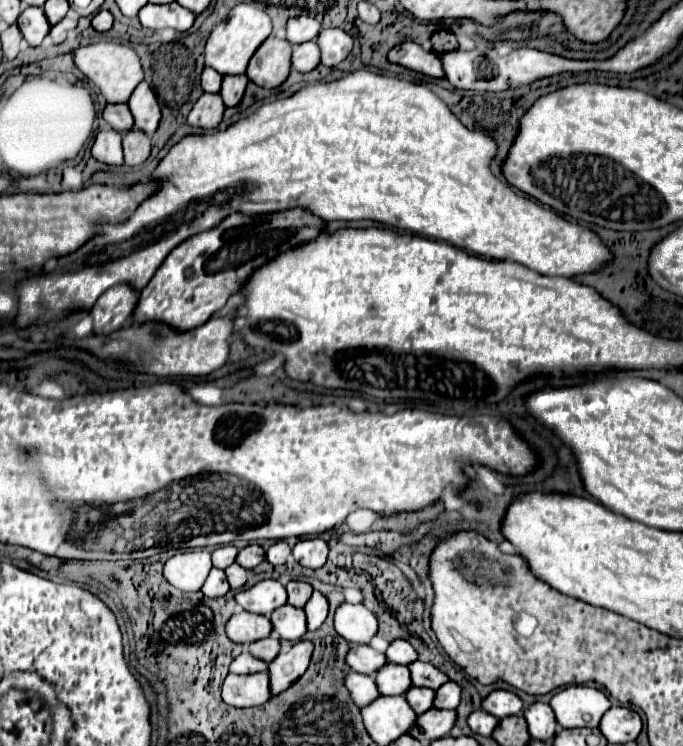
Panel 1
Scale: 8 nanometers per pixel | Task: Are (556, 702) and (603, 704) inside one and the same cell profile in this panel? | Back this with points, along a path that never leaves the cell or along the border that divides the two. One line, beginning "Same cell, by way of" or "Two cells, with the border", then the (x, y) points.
Same cell, by way of (579, 705)

